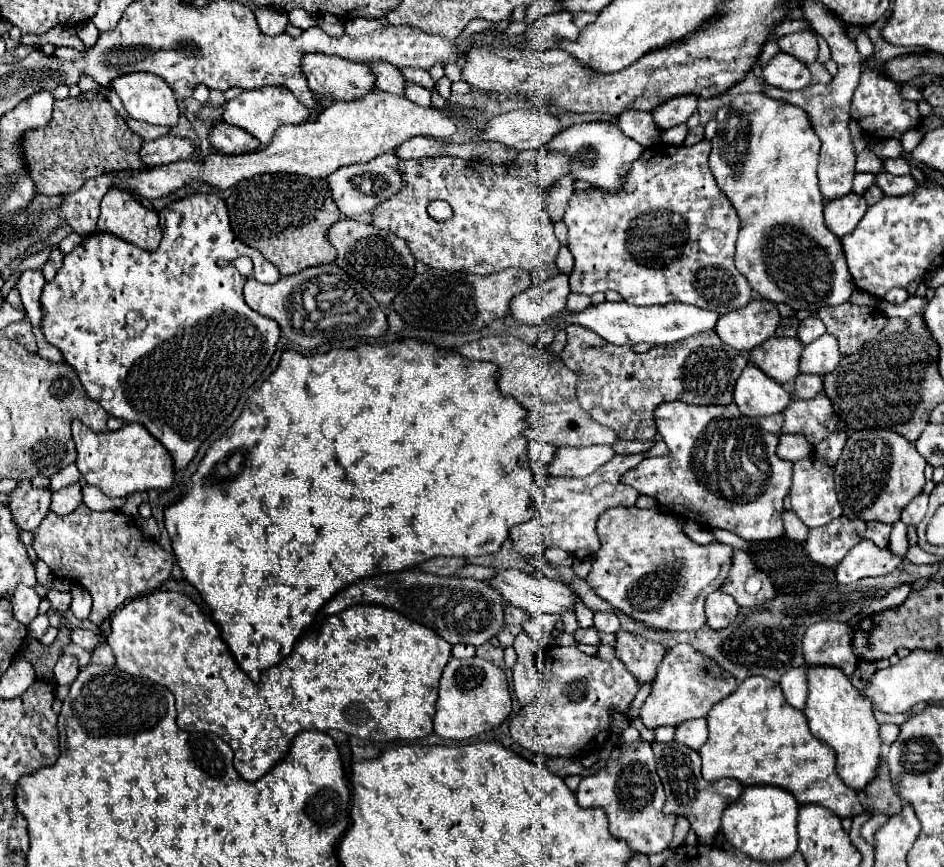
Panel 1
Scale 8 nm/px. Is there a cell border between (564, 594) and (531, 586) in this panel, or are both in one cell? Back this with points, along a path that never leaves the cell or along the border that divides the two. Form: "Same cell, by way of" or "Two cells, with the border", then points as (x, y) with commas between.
Same cell, by way of (549, 589)

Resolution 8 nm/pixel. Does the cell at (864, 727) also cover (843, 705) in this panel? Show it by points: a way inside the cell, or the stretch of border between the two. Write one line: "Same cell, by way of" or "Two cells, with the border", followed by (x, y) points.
Same cell, by way of (859, 714)

